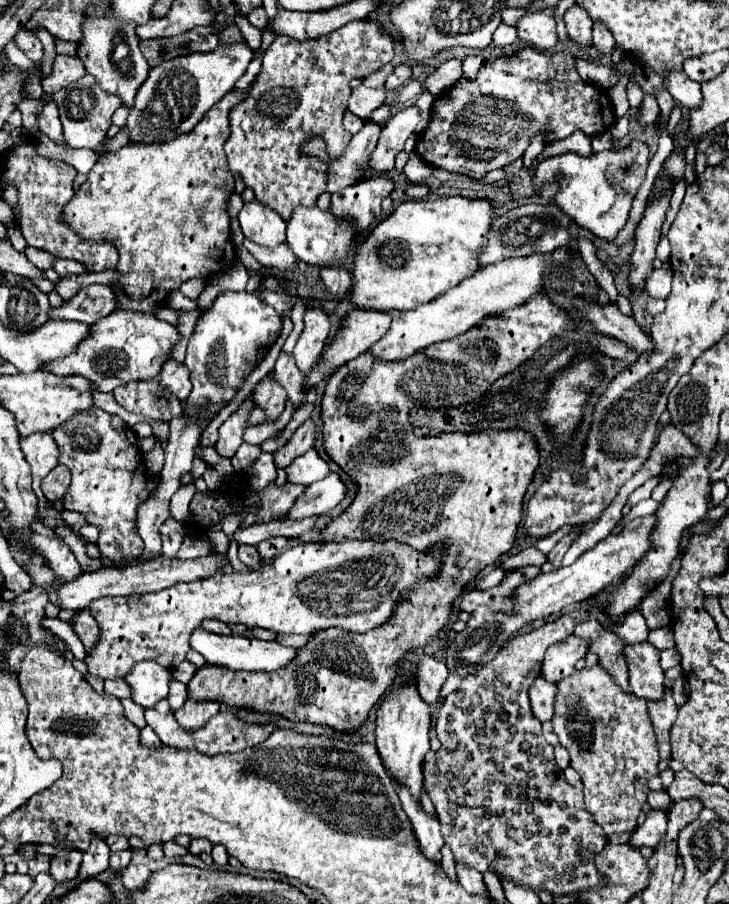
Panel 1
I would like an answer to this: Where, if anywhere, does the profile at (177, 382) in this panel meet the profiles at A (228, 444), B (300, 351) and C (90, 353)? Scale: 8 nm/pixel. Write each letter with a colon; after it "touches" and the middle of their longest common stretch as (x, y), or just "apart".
A: apart
B: apart
C: touches (162, 365)

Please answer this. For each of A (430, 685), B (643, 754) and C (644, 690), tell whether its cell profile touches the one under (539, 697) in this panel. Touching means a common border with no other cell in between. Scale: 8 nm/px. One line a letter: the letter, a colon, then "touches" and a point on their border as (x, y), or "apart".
A: apart
B: touches (554, 702)
C: apart

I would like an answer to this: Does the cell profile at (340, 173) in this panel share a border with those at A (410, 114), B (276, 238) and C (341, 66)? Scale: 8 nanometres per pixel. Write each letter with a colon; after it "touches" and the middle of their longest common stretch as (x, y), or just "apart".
A: touches (371, 153)
B: apart
C: touches (343, 150)

